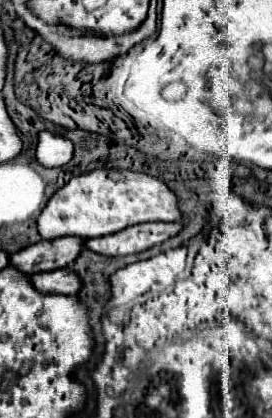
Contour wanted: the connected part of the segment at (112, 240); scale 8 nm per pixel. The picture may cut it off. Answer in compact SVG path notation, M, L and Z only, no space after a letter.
M142 223L128 227L116 235L104 235L100 239L86 239L86 249L100 255L134 255L176 237L182 231L182 223Z

